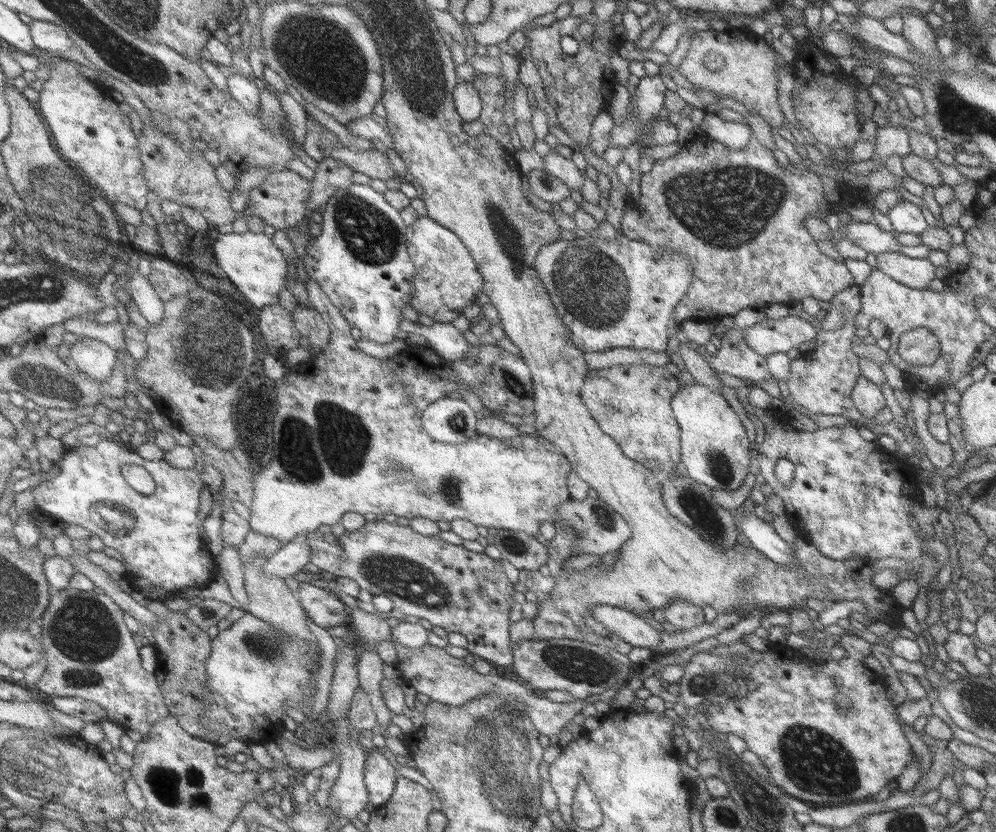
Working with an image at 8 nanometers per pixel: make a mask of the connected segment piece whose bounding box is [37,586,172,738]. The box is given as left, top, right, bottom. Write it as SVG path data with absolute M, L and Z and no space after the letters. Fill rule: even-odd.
M74 587L63 591L53 591L51 604L42 617L43 637L48 656L48 669L45 676L38 680L37 687L50 697L82 698L100 704L107 712L109 719L128 729L138 730L148 738L151 729L162 720L172 716L164 702L160 682L156 673L146 671L140 648L134 634L124 620L125 610L108 594L98 594L98 590L84 592Z

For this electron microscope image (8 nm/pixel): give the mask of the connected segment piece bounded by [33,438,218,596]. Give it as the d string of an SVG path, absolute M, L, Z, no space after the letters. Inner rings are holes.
M102 438L99 444L94 446L80 446L69 450L60 464L61 472L49 482L34 487L34 495L38 506L44 512L48 512L53 520L64 524L76 524L83 526L96 534L106 546L115 548L126 563L126 572L130 584L139 590L140 588L164 589L171 596L177 595L182 588L206 588L217 575L217 562L214 554L208 548L208 543L202 540L202 528L200 528L200 500L202 490L206 488L202 482L205 455L198 460L198 466L194 470L176 468L165 458L158 460L146 460L138 451L129 448L118 439L113 442ZM138 464L146 467L157 483L157 491L152 495L142 494L134 489L124 477L124 465ZM104 502L104 528L100 528L92 518L90 510L94 504Z

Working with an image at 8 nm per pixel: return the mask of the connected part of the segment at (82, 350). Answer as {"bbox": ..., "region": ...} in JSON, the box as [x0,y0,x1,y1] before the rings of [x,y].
{"bbox":[74,338,118,381],"region":[[[94,338],[78,340],[74,356],[80,370],[98,381],[112,378],[118,365],[118,352],[106,342]]]}

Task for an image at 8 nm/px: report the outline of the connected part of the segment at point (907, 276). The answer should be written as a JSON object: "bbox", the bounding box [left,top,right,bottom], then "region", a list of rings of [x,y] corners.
{"bbox":[876,252,935,289],"region":[[[901,252],[876,255],[878,268],[886,277],[913,289],[929,288],[935,277],[935,268],[928,259],[909,258]]]}

